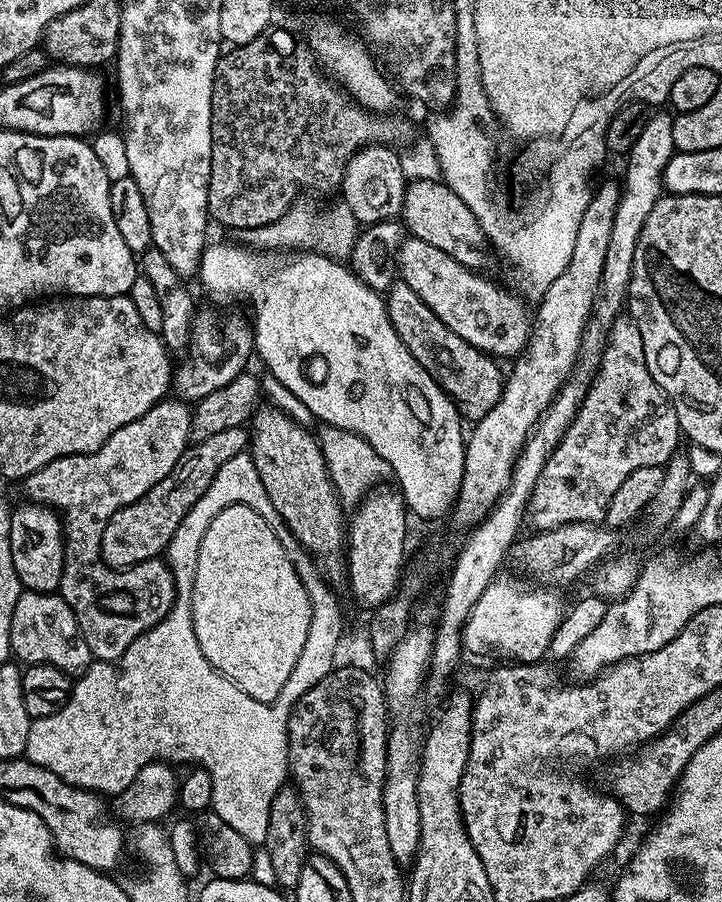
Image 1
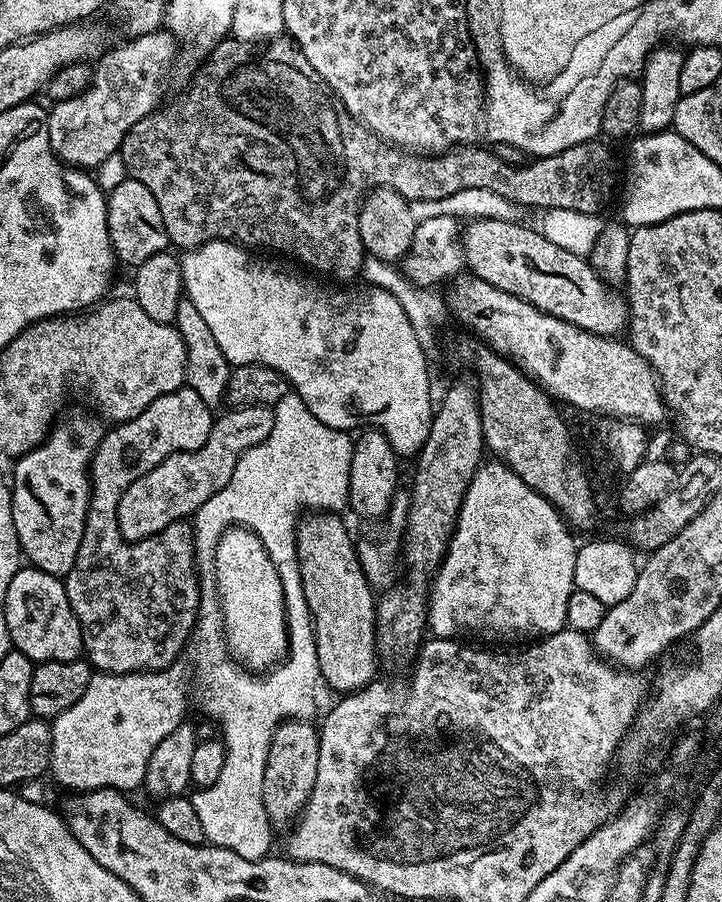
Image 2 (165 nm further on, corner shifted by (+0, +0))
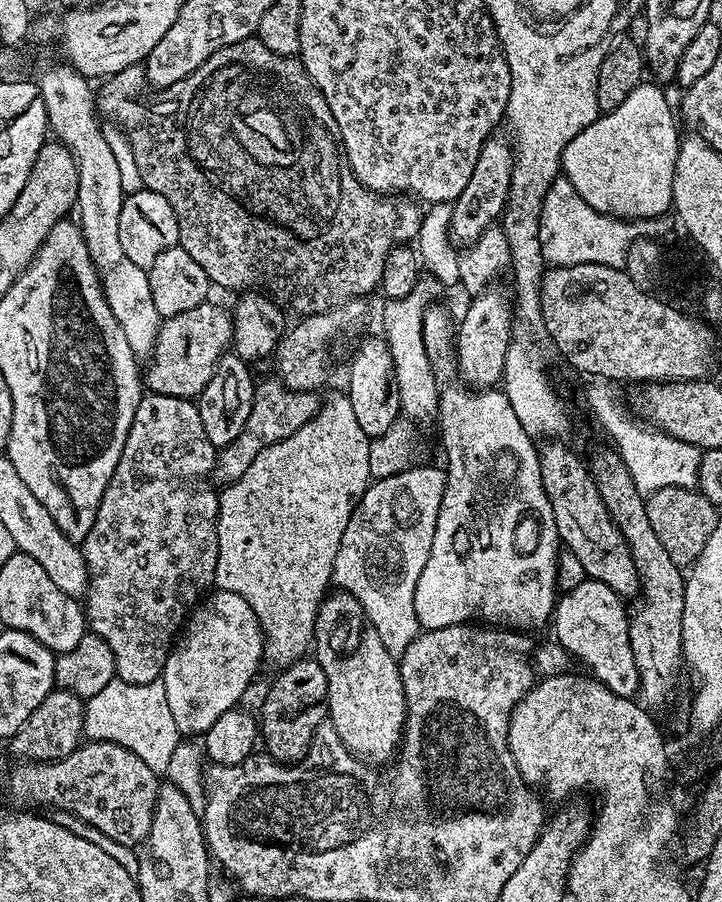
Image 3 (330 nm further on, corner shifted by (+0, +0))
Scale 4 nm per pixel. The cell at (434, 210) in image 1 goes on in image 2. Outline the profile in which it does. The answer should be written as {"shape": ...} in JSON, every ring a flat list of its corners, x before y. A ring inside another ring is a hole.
{"shape":[[482,219,465,223,462,243,467,271,554,318,562,318,562,322,570,322,596,336,619,337,620,331,630,324,627,299,601,280,585,257,554,246,551,235,535,232,525,224]]}

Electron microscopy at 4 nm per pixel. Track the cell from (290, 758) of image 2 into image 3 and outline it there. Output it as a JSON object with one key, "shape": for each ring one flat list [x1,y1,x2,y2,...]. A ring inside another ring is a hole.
{"shape":[[301,658,287,665,280,677,273,679,270,684,270,692,266,697,266,702,258,713,258,732,262,737,262,748,275,763,285,766,295,765,303,760,308,753,308,747,312,745,314,734,318,726,328,715,328,687,326,686,326,674,322,671,322,666,314,658]]}

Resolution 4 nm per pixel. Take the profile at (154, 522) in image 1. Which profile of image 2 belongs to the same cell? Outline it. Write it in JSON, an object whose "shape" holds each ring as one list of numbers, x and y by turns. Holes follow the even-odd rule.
{"shape":[[268,406,234,408,225,413,213,419,210,438,198,450,170,454,154,470,126,486,126,494,118,502,118,530,124,540,145,540,157,536,166,526,192,518,204,502,226,486,243,452,258,446,274,426,275,414]]}

